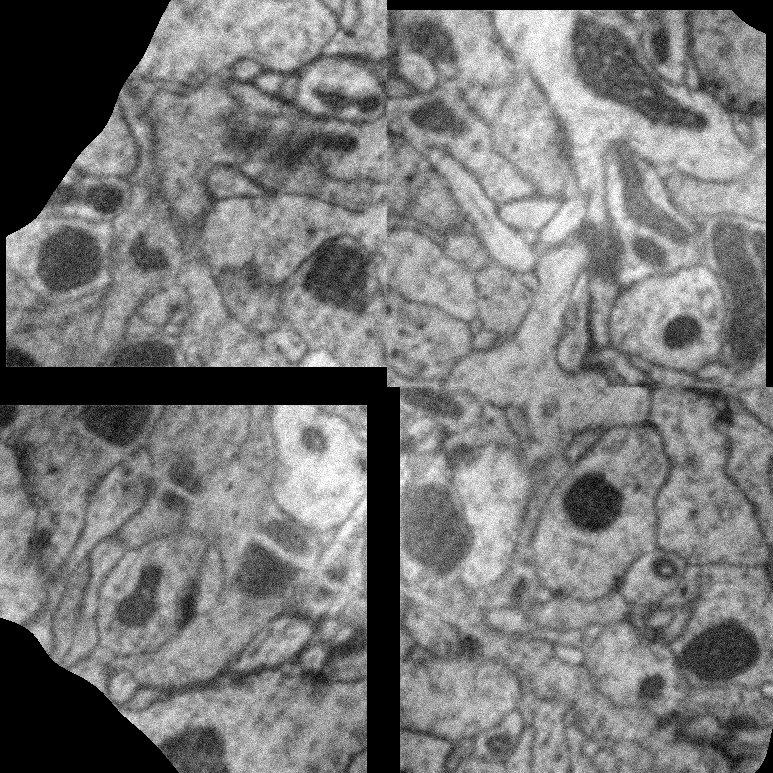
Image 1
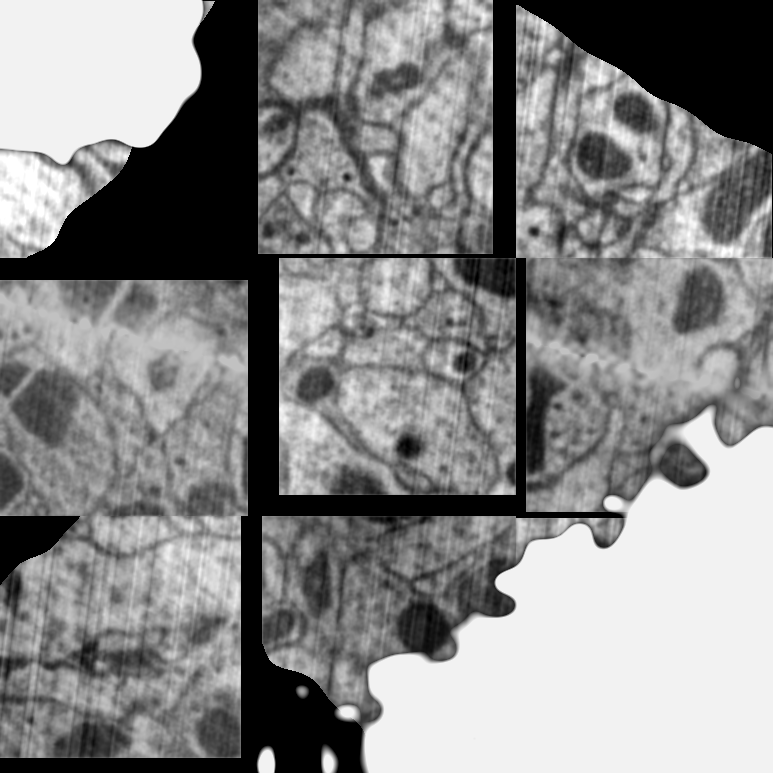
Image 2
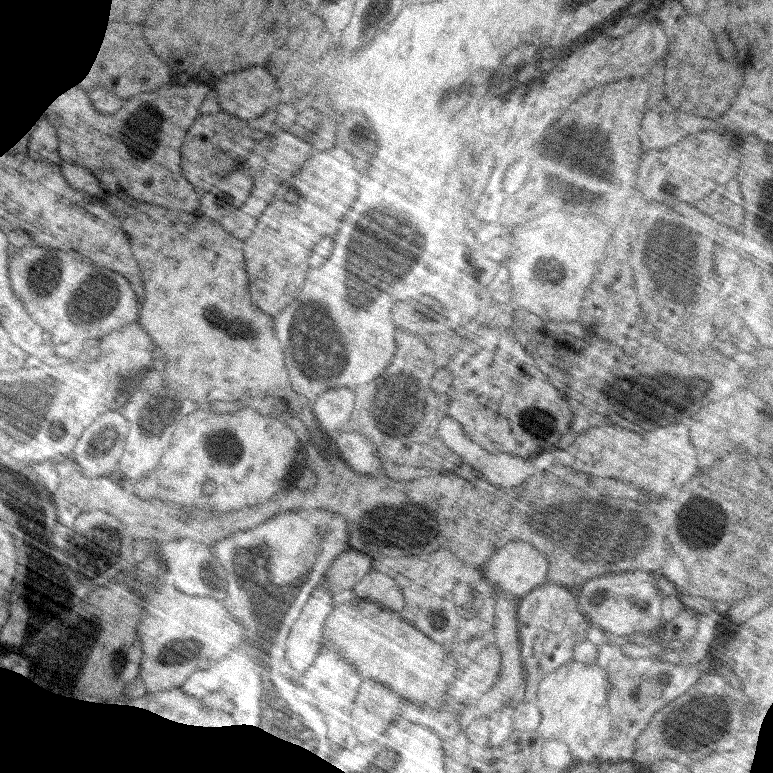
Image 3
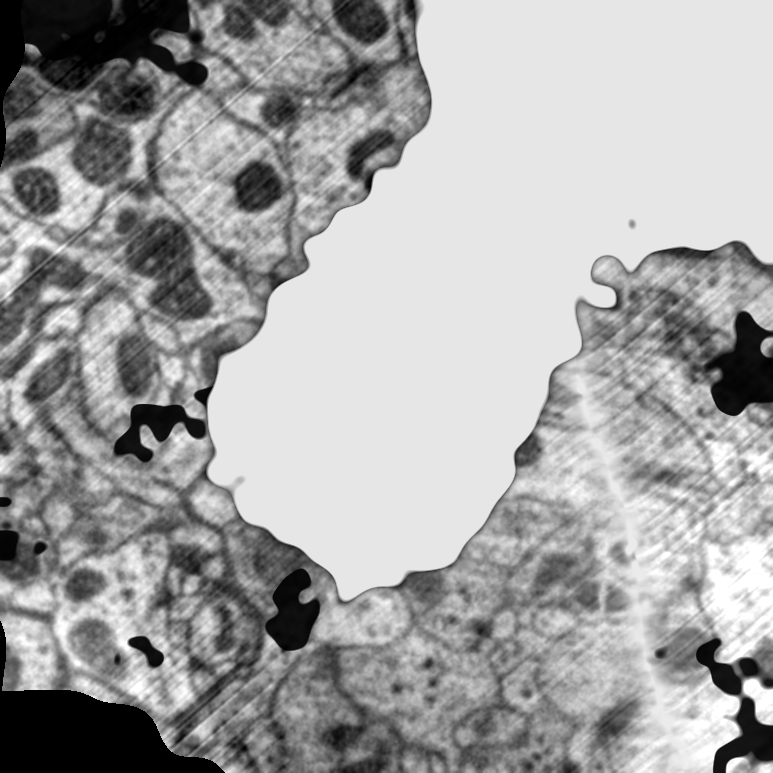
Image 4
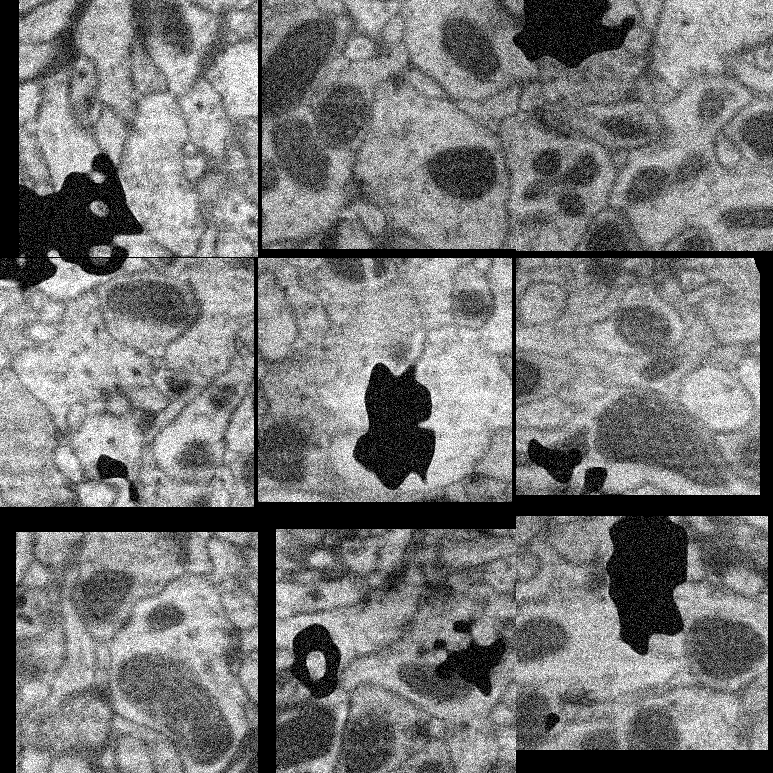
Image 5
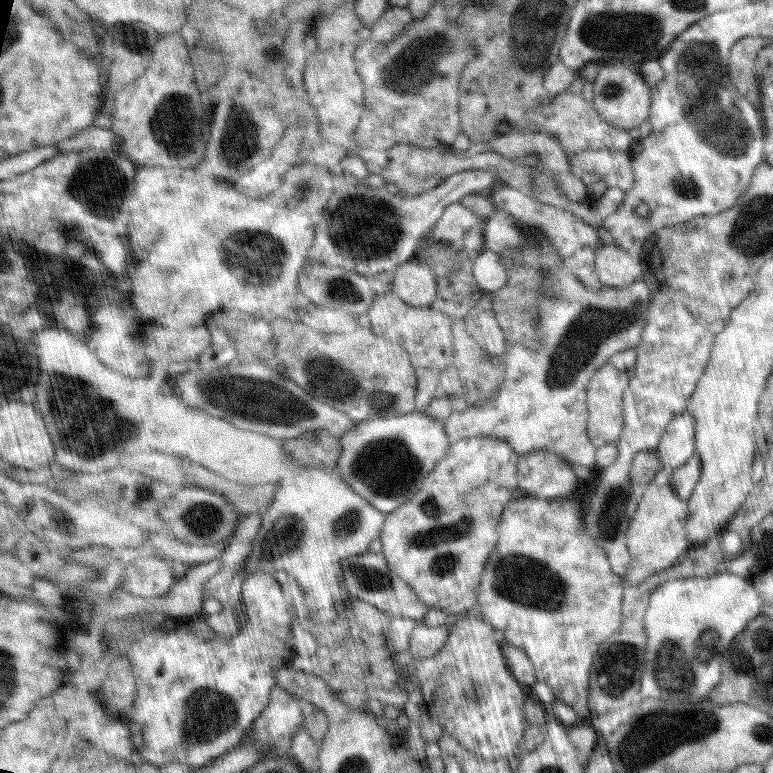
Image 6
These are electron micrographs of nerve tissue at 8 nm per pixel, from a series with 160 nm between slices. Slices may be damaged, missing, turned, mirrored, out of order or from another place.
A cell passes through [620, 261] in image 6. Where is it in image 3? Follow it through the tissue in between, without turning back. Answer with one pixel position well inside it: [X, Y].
[518, 567]

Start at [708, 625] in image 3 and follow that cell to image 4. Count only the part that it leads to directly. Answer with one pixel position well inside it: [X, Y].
[111, 620]

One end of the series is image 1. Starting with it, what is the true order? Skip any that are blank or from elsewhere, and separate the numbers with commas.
1, 2, 3, 4, 5, 6

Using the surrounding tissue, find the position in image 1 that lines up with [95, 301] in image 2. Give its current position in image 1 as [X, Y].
[259, 556]

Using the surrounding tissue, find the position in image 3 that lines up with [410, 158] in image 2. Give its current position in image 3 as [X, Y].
[483, 690]

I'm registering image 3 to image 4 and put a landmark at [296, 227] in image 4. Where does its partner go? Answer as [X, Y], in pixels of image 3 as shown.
[270, 420]

